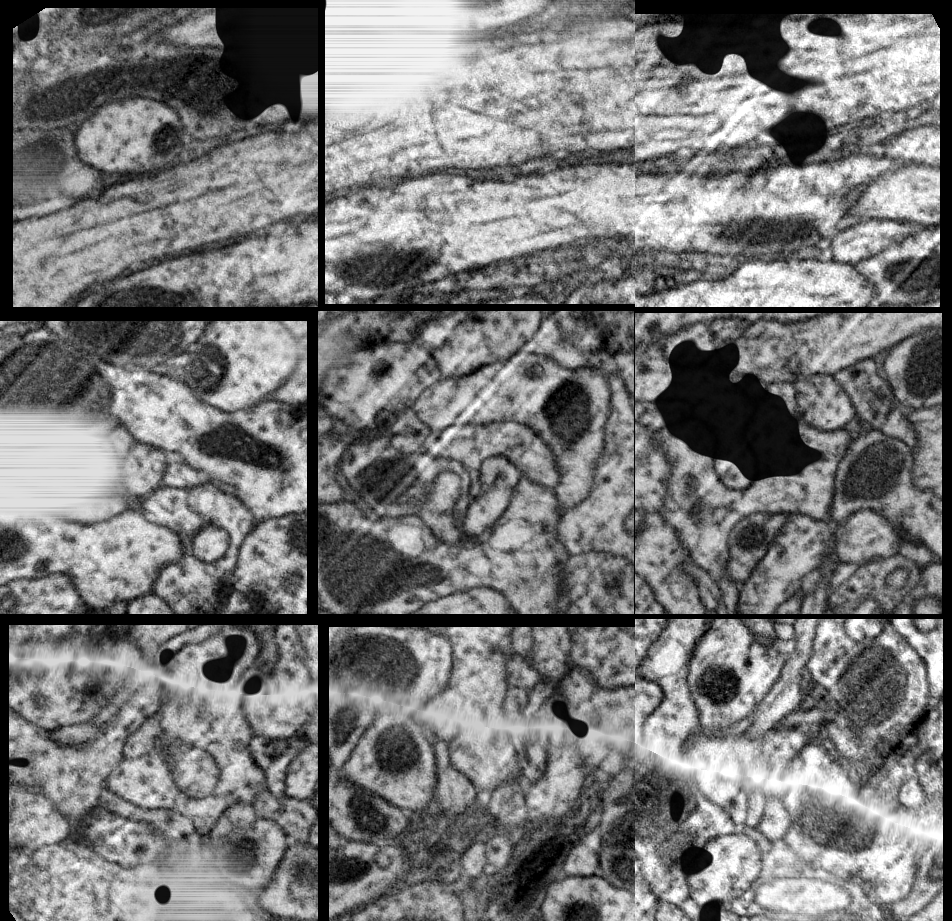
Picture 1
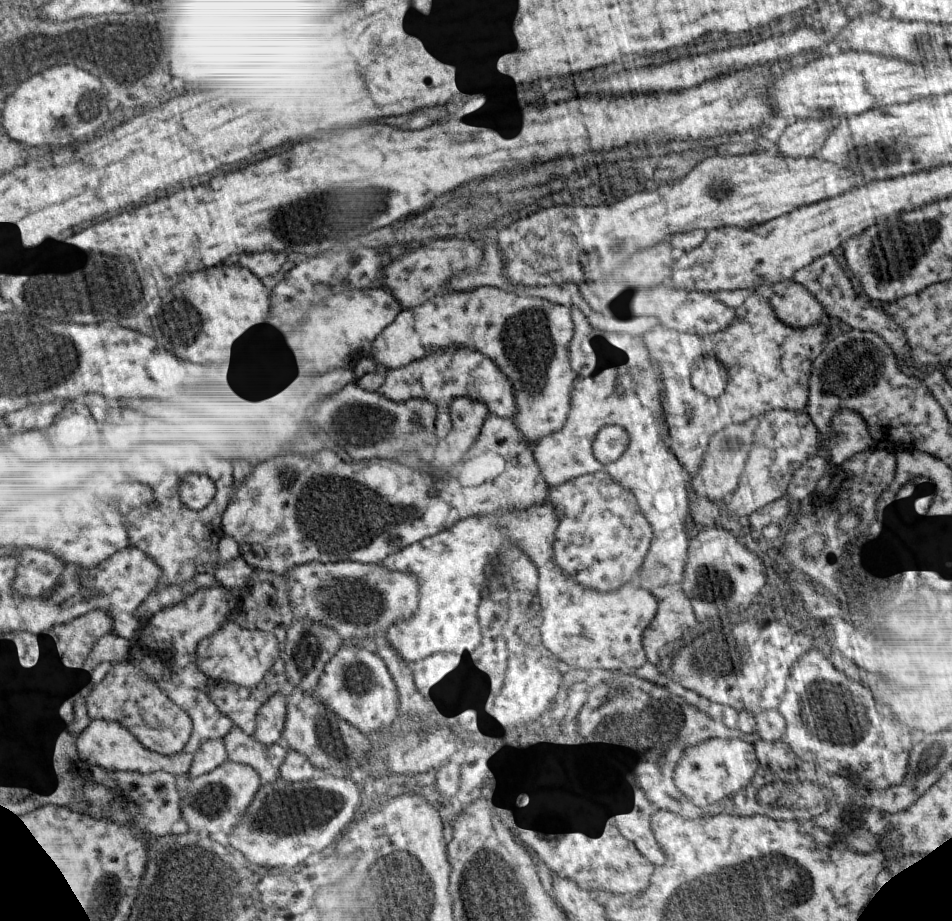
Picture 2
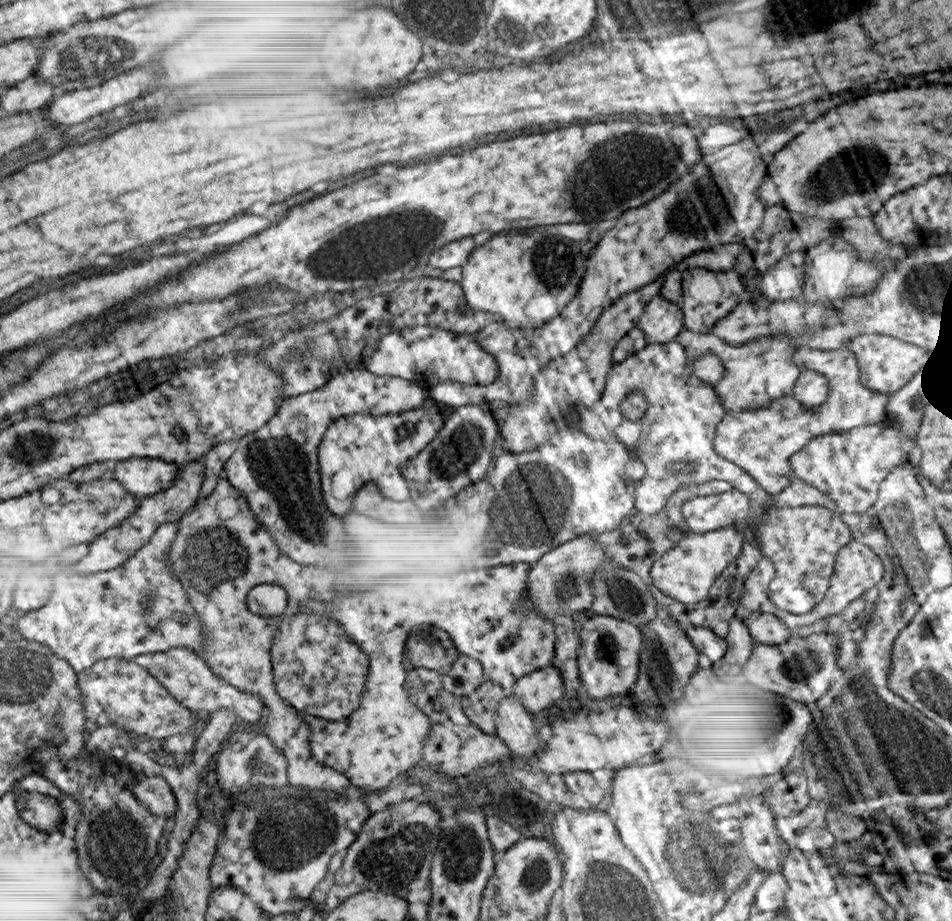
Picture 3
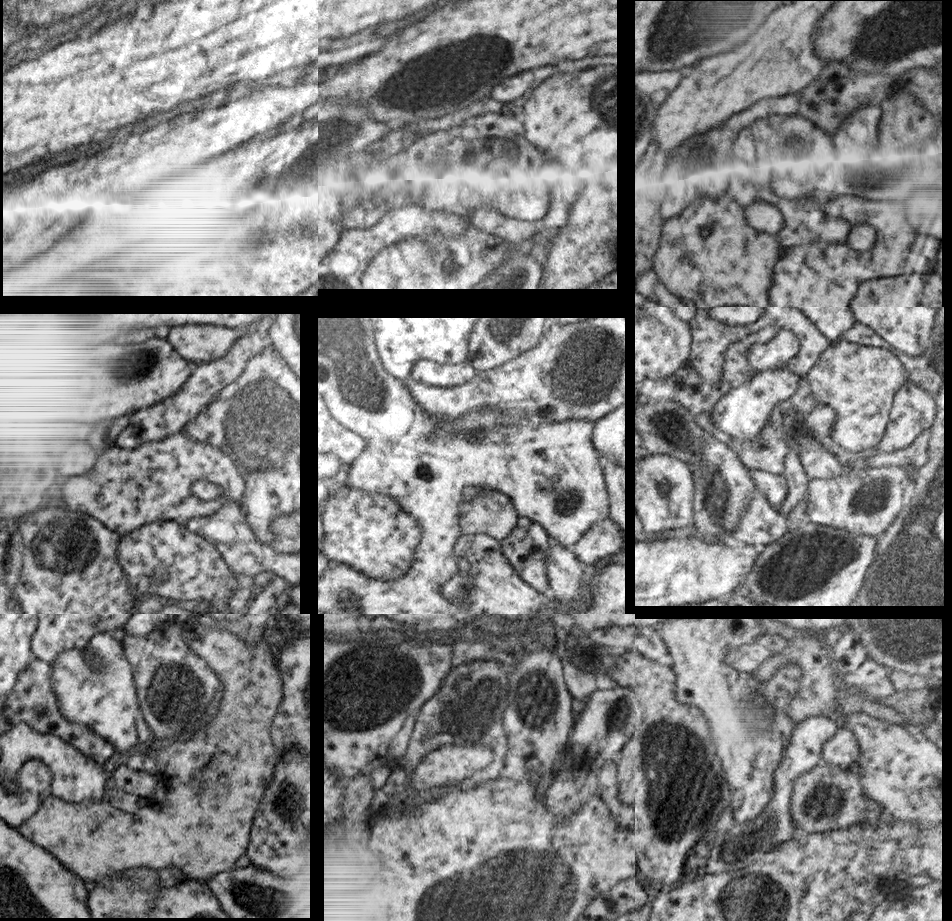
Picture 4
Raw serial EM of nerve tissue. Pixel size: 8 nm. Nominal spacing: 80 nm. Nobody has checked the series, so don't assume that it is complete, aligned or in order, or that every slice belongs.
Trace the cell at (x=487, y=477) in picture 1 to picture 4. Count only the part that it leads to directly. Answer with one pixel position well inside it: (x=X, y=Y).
(x=432, y=375)

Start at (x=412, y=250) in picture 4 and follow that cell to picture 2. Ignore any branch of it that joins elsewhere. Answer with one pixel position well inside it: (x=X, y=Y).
(x=443, y=375)

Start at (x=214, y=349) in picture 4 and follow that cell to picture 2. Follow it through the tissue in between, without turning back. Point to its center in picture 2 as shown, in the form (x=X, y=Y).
(x=649, y=268)

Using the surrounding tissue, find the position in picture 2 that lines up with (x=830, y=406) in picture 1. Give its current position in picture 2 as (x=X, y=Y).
(x=799, y=304)

